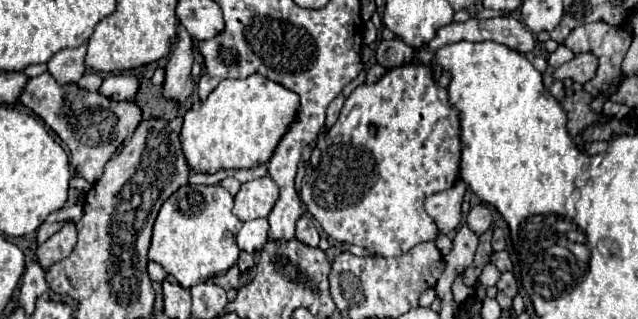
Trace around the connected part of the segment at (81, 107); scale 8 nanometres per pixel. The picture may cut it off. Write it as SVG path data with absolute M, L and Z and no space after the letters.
M50 73L32 77L24 87L20 101L66 143L66 147L70 149L70 163L74 171L90 185L100 179L106 161L116 153L122 141L136 131L138 123L142 121L142 111L134 103L112 101L98 91L82 91L76 85L60 87Z

